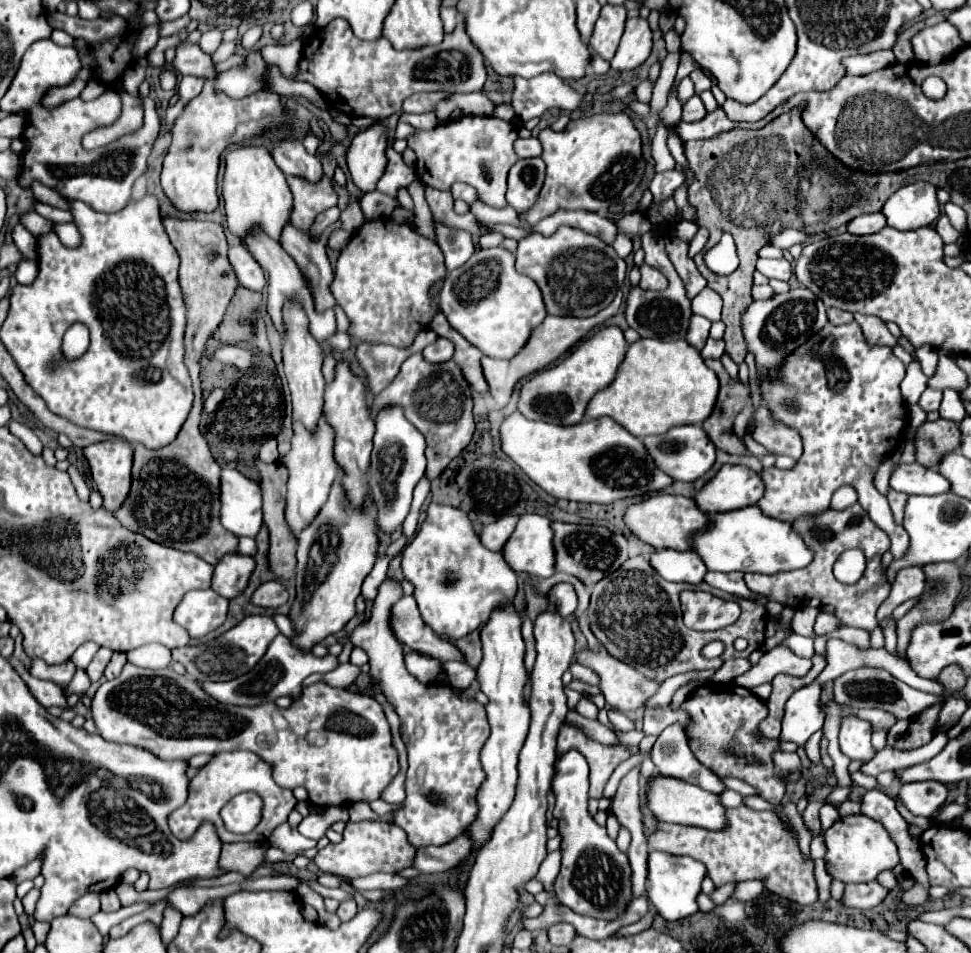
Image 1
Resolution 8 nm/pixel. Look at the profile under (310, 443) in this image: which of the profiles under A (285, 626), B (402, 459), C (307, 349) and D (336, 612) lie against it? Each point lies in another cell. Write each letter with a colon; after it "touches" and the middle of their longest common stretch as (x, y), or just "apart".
A: apart
B: apart
C: touches (306, 428)
D: touches (321, 506)

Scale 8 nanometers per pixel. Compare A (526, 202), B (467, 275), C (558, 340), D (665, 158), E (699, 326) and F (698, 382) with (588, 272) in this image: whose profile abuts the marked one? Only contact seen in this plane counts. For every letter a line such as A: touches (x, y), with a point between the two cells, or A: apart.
A: apart
B: touches (534, 282)
C: touches (587, 316)
D: apart
E: apart
F: apart

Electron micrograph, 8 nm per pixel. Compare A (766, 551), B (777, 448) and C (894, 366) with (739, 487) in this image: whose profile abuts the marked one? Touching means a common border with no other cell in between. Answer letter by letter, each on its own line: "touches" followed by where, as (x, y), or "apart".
A: touches (733, 510)
B: apart
C: touches (763, 490)

